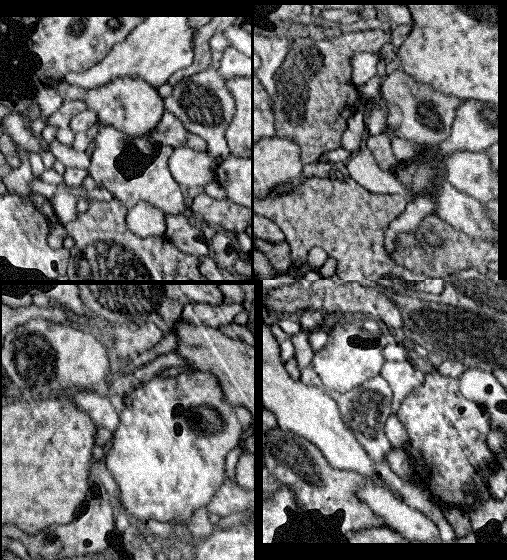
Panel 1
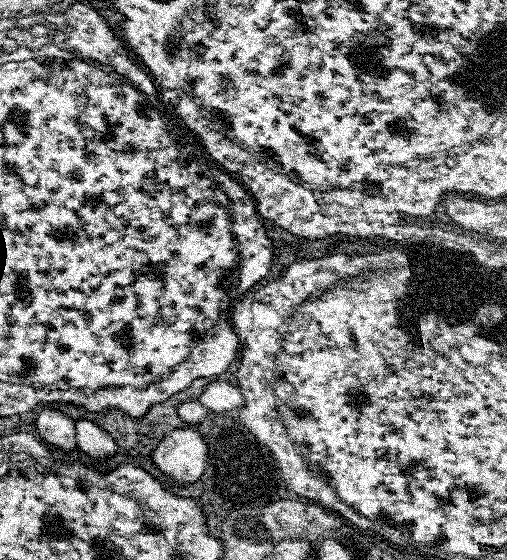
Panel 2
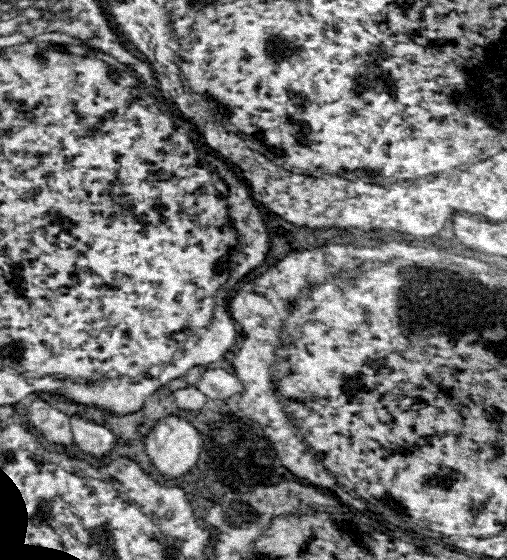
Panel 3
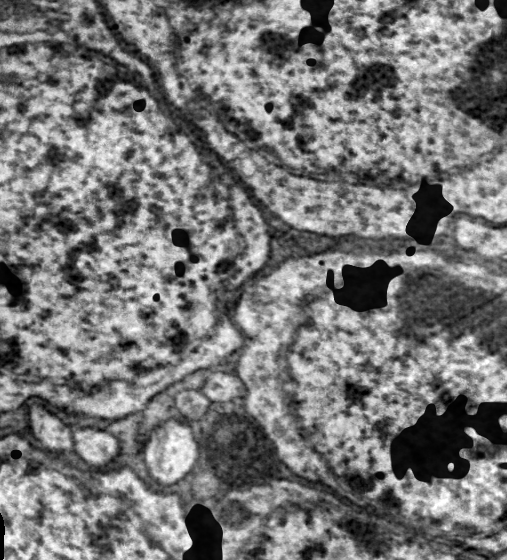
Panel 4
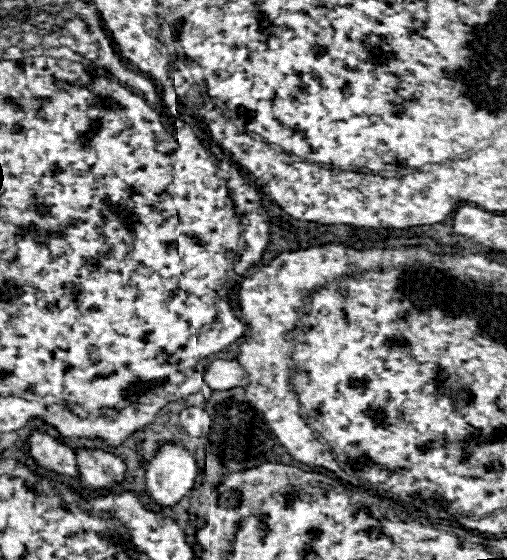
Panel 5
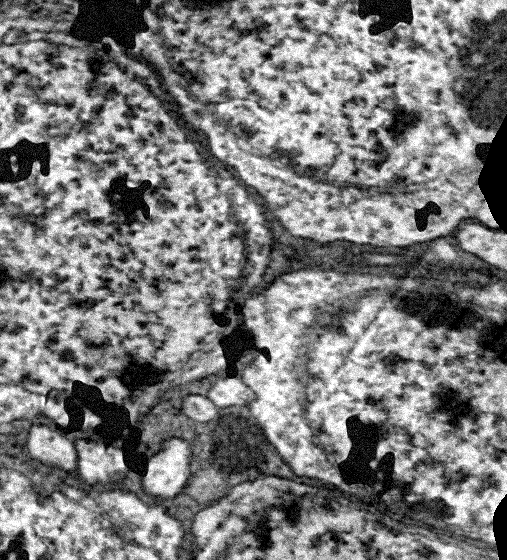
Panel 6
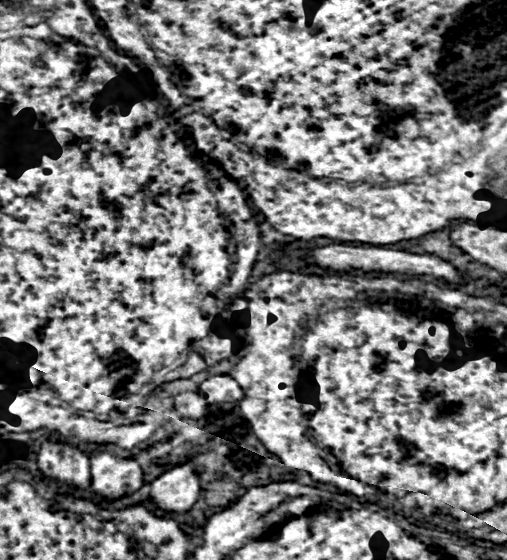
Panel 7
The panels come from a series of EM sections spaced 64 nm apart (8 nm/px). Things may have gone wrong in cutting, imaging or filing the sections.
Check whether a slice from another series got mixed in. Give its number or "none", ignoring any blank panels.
1

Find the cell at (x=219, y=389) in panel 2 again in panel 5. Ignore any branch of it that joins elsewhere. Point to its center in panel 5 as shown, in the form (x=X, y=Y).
(x=222, y=375)

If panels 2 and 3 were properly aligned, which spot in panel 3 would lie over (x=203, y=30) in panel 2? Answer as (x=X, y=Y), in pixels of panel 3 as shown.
(x=198, y=15)

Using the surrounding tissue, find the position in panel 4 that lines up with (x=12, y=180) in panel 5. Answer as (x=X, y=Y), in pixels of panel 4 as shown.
(x=11, y=165)

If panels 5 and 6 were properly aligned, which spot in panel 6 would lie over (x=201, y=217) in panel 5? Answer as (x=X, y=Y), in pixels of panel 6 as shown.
(x=202, y=232)

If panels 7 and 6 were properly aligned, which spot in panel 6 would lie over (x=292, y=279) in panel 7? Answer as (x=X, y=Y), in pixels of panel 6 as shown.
(x=306, y=285)

